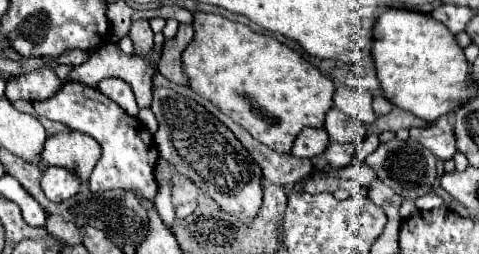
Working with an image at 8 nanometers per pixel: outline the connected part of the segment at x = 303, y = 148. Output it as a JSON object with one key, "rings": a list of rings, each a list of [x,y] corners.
{"rings":[[[306,128],[302,130],[302,134],[298,134],[292,146],[292,154],[298,158],[316,158],[324,154],[322,150],[326,150],[328,142],[330,138],[324,128]]]}

